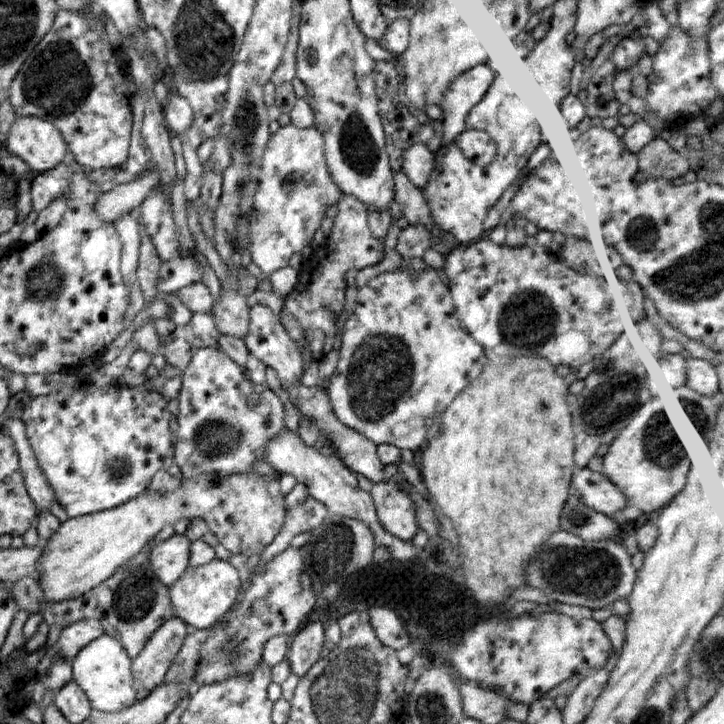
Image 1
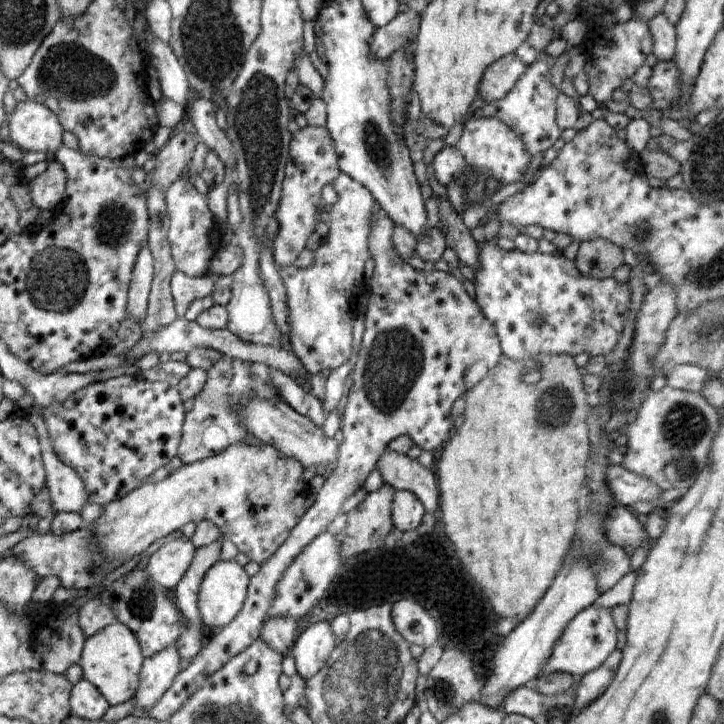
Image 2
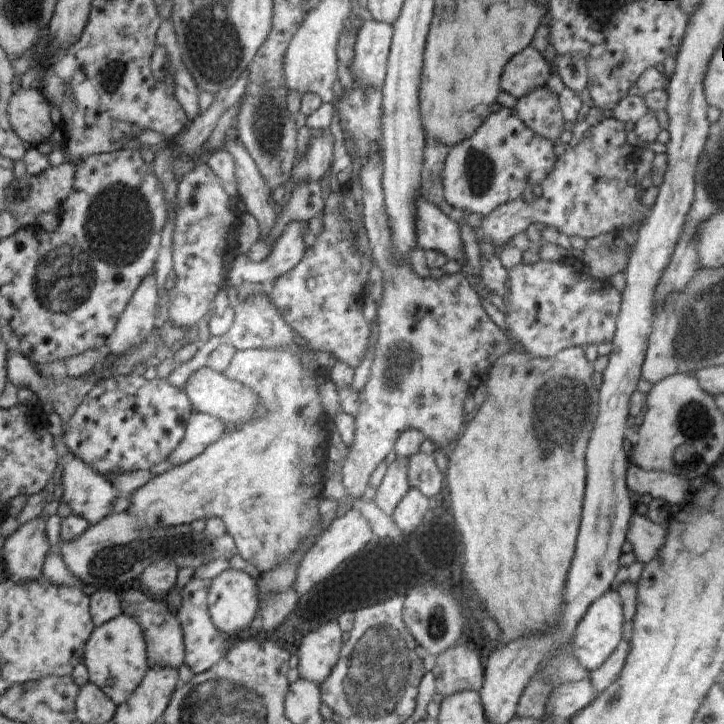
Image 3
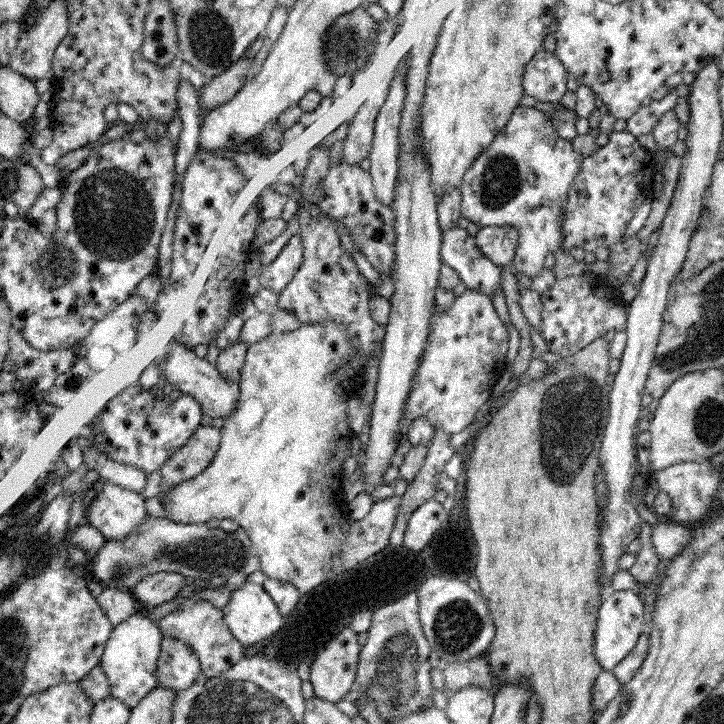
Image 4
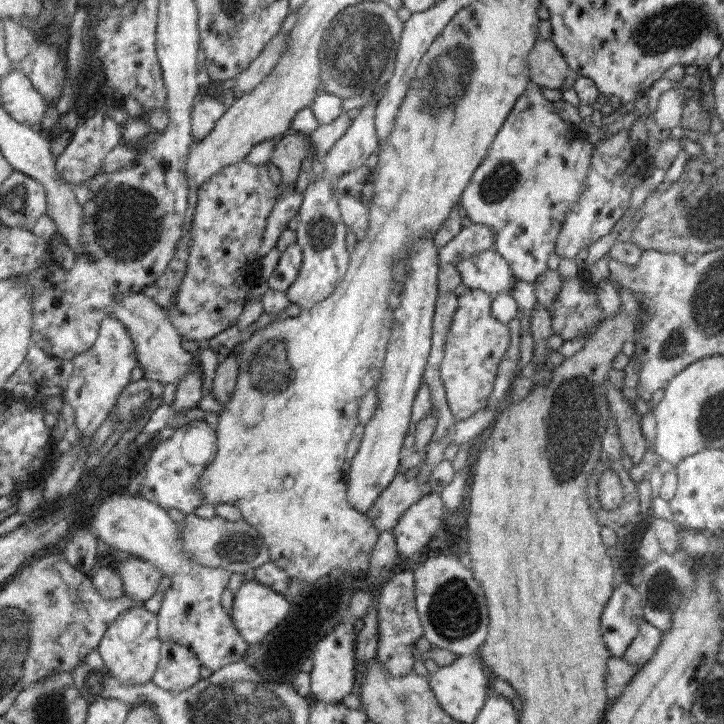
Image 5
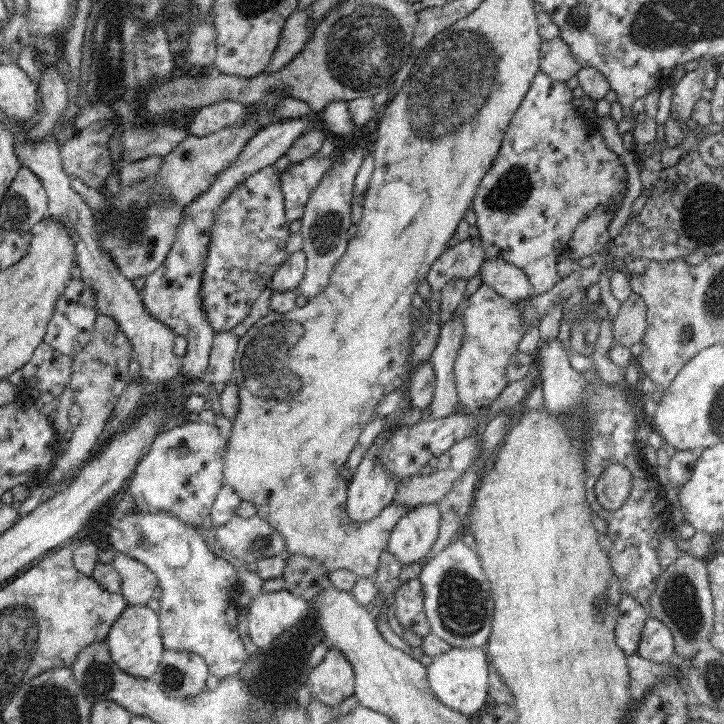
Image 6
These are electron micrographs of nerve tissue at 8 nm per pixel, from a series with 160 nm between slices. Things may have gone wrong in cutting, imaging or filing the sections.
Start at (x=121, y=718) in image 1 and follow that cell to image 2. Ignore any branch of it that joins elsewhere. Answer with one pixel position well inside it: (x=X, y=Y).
(x=424, y=343)

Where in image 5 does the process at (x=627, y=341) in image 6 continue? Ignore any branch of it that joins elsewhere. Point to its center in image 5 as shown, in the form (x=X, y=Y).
(x=536, y=547)

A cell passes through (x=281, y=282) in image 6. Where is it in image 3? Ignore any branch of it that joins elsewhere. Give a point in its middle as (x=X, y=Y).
(x=288, y=252)

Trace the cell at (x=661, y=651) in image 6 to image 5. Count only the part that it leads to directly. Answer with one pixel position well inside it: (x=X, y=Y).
(x=640, y=651)

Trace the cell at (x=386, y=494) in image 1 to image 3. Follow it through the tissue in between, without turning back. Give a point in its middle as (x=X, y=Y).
(x=409, y=516)

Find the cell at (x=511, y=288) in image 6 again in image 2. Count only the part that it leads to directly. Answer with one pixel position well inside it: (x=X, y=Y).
(x=372, y=152)

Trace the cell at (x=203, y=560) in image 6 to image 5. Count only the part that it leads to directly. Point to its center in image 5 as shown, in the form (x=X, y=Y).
(x=192, y=614)

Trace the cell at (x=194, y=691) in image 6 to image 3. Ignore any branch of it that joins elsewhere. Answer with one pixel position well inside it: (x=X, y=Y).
(x=165, y=641)

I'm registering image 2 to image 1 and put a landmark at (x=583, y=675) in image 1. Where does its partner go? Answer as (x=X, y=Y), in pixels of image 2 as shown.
(x=591, y=671)

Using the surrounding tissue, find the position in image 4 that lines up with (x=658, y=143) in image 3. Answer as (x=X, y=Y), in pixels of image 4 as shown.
(x=667, y=152)

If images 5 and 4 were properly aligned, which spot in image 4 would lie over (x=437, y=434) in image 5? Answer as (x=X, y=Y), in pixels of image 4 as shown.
(x=442, y=439)

